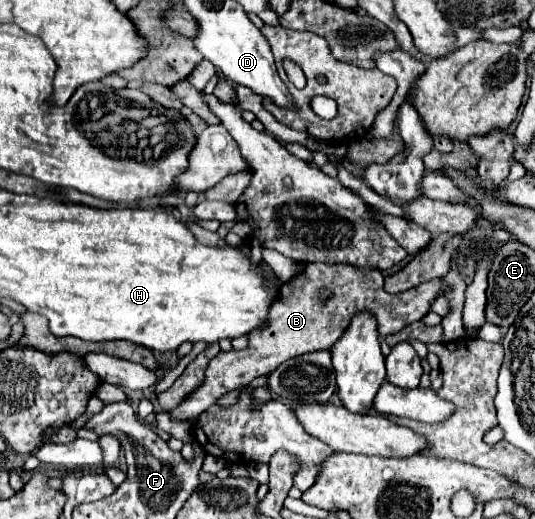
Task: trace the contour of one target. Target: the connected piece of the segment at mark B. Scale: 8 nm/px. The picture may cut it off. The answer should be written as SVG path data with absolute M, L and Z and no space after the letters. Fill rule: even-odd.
M307 263L299 275L295 275L291 281L287 281L281 287L279 299L273 303L269 311L271 323L267 325L267 329L249 333L247 349L241 351L231 349L227 353L221 351L217 357L213 357L207 367L207 379L181 405L177 405L171 411L171 415L181 421L199 417L203 411L215 405L215 401L221 395L237 387L249 385L255 377L271 373L287 359L313 351L329 351L345 333L351 319L361 311L371 313L377 321L379 335L387 337L415 321L421 321L429 313L431 303L445 293L447 293L447 283L443 279L433 279L421 283L415 289L391 295L383 291L383 273L379 269L363 269L349 263ZM321 287L333 289L333 297L325 303L317 299L317 291Z

